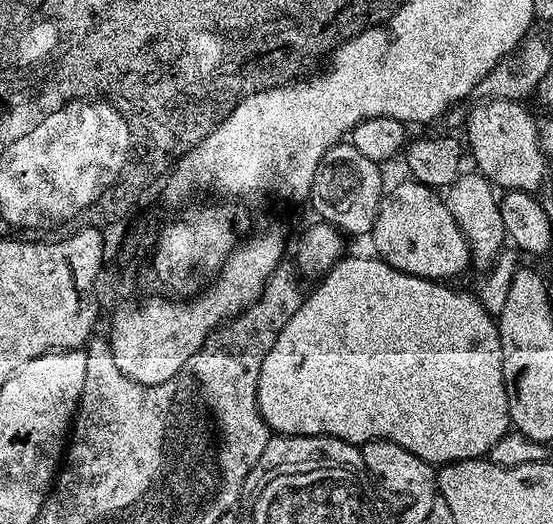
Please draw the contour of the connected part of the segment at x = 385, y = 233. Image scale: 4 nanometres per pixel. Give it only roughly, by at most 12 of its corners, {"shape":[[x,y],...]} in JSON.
{"shape":[[391,187],[370,241],[386,264],[433,280],[470,251],[433,187]]}

